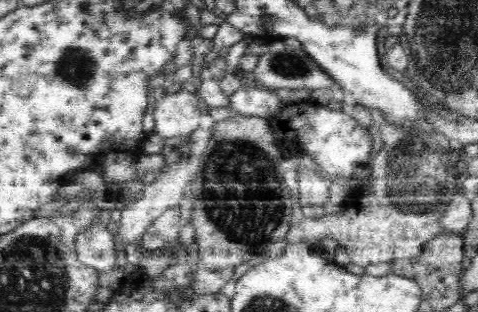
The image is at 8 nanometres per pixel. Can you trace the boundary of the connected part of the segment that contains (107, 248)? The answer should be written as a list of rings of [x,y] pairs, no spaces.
[[[101,219],[76,236],[75,246],[81,263],[97,268],[97,272],[108,272],[117,267],[113,235]]]

